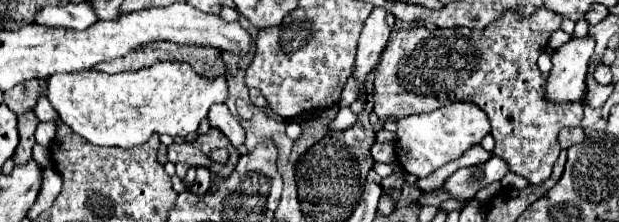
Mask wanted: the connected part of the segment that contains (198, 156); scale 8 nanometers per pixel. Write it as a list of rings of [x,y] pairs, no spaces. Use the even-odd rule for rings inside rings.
[[[209,129],[209,133],[197,137],[195,141],[185,141],[185,143],[173,143],[167,147],[167,155],[169,161],[175,165],[177,175],[183,179],[189,167],[199,167],[205,165],[211,169],[211,173],[221,173],[223,177],[227,177],[233,171],[233,165],[237,163],[239,155],[235,153],[235,149],[231,147],[231,141],[219,131],[219,129]],[[213,149],[227,149],[229,151],[229,159],[227,163],[215,163],[209,155]]]

